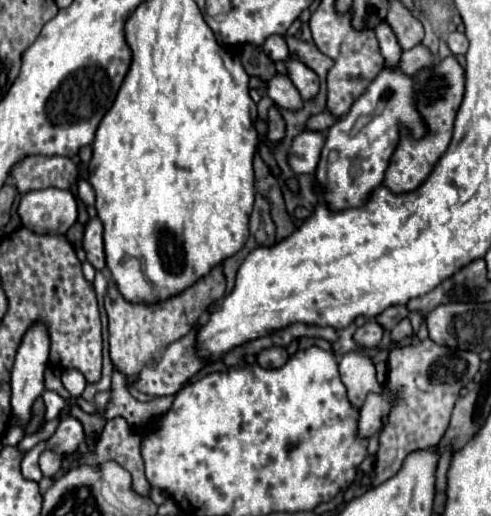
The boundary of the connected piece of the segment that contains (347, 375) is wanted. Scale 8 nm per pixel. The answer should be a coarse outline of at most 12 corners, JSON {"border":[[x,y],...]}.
{"border":[[343,354],[339,372],[353,406],[381,390],[371,356]]}

